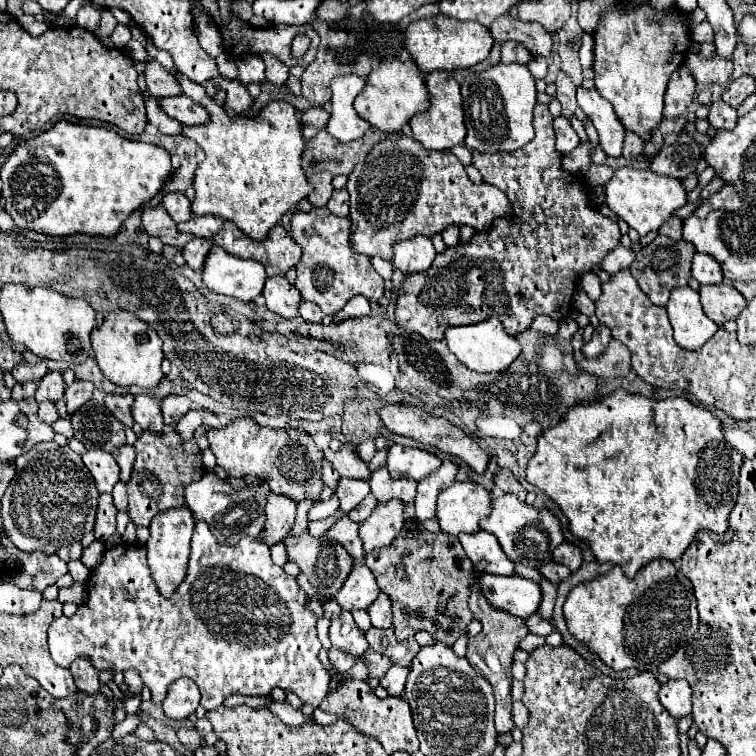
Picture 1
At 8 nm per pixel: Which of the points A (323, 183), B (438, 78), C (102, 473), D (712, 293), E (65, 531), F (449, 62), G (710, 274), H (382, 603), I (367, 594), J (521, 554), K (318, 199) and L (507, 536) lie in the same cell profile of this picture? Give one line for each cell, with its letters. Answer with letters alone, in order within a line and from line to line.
A K
B
C
D
E
F
G
H
I
J L

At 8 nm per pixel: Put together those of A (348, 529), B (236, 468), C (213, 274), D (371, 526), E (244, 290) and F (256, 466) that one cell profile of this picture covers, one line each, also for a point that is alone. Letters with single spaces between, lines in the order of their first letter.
A
B F
C E
D

